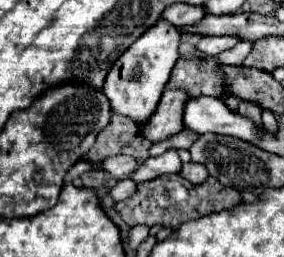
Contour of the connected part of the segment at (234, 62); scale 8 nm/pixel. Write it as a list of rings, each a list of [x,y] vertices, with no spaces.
[[[239,42],[231,50],[221,52],[217,56],[217,60],[219,60],[219,64],[225,64],[225,66],[239,66],[247,58],[249,52],[251,52],[251,44],[249,42]]]

